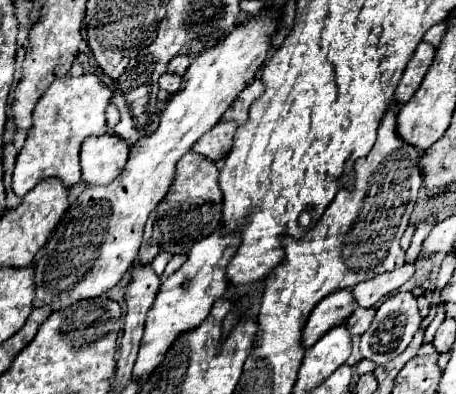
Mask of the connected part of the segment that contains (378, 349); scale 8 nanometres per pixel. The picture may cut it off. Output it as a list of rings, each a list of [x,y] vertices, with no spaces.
[[[398,292],[398,294],[390,296],[388,300],[384,300],[380,304],[374,322],[370,324],[370,328],[360,338],[360,354],[362,354],[362,358],[372,360],[376,364],[384,364],[384,362],[392,360],[394,356],[398,356],[410,344],[412,336],[420,328],[420,322],[422,322],[422,316],[418,312],[416,298],[410,292]]]

